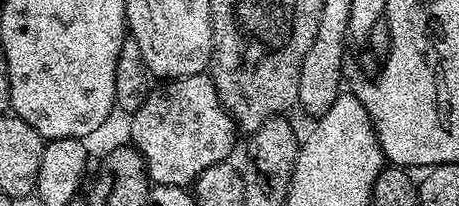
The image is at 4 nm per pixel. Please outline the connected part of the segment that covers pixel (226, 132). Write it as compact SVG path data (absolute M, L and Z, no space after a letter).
M209 75L159 85L148 94L144 106L129 117L131 141L144 158L146 174L154 184L190 186L202 172L231 159L236 125Z

